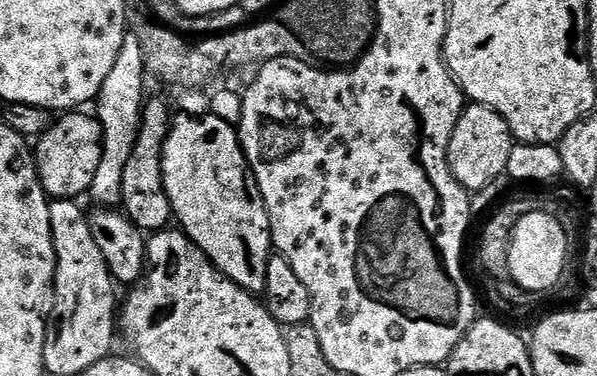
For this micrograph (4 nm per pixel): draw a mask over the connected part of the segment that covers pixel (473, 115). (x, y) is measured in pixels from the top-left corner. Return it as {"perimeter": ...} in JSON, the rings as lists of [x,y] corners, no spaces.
{"perimeter":[[[480,103],[464,106],[447,150],[453,177],[468,193],[485,190],[494,179],[504,178],[512,146],[509,125],[497,112]]]}

